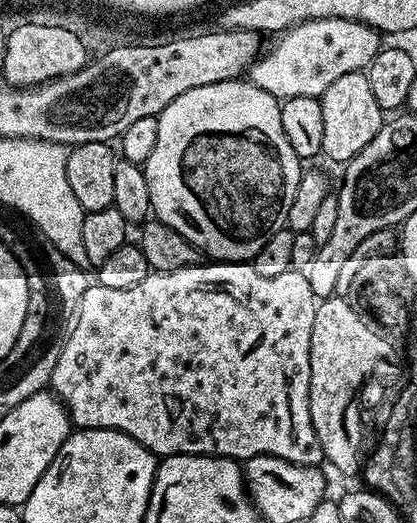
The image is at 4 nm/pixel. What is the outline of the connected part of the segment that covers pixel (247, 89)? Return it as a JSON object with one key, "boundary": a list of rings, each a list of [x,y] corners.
{"boundary":[[[231,79],[196,87],[192,91],[184,91],[184,95],[172,99],[172,103],[168,103],[168,107],[164,107],[164,111],[158,114],[157,118],[156,147],[152,147],[152,155],[148,155],[144,166],[148,191],[151,192],[153,216],[168,227],[172,227],[172,231],[184,235],[184,239],[188,239],[188,243],[192,243],[195,249],[205,256],[206,253],[210,256],[207,258],[214,261],[249,262],[256,255],[256,251],[260,251],[260,247],[264,247],[264,243],[268,243],[268,239],[272,239],[272,235],[276,235],[276,231],[280,231],[285,226],[288,219],[288,207],[292,207],[292,195],[296,195],[296,187],[304,172],[303,162],[296,155],[296,151],[292,151],[292,143],[288,143],[284,135],[284,123],[280,123],[279,98],[256,87],[249,79]]]}

